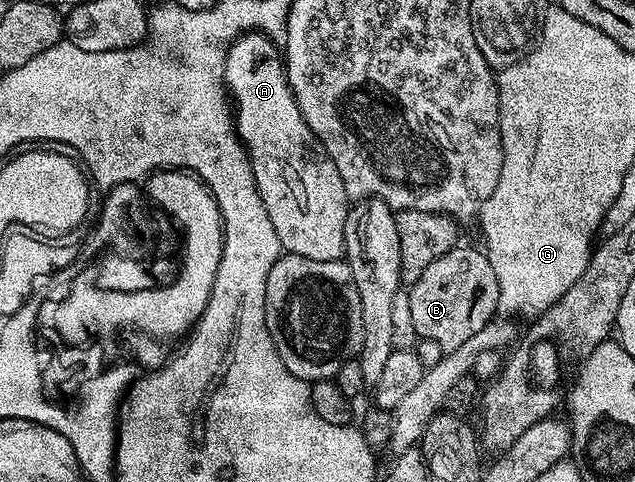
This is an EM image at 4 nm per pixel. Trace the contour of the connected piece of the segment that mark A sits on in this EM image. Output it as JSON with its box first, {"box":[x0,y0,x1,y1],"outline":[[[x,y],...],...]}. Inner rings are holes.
{"box":[225,32,351,260],"outline":[[[250,32],[241,35],[225,53],[225,84],[231,95],[232,105],[235,107],[235,125],[237,135],[245,143],[245,149],[249,151],[249,163],[251,172],[255,176],[255,184],[259,188],[259,196],[263,196],[263,208],[267,208],[267,216],[271,216],[271,224],[275,224],[275,236],[279,236],[282,251],[295,256],[307,256],[307,260],[341,260],[345,256],[345,225],[349,215],[351,200],[343,188],[343,176],[339,176],[339,168],[327,156],[327,152],[321,147],[321,141],[311,132],[307,120],[299,112],[299,104],[293,95],[293,89],[289,86],[289,78],[285,75],[285,59],[278,43],[260,32]]]}

